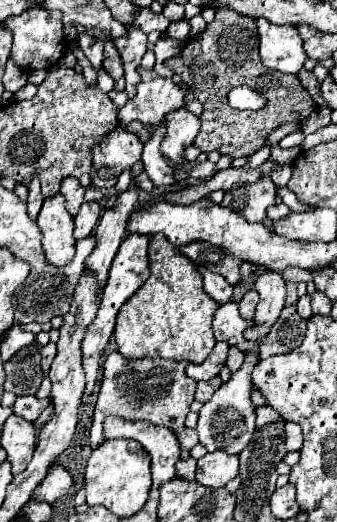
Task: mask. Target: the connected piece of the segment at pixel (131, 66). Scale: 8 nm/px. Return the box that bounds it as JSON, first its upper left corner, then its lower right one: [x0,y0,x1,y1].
[113,26,147,98]

